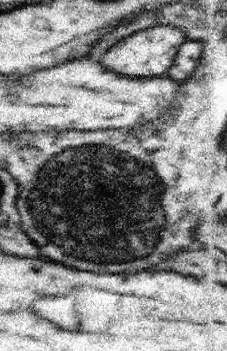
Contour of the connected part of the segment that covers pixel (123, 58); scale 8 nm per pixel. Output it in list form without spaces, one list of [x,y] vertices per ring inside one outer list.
[[[171,25],[146,28],[114,43],[101,56],[99,62],[104,64],[104,68],[116,74],[138,76],[138,78],[162,77],[174,62],[180,45],[186,40],[188,40],[186,34],[180,28]]]

